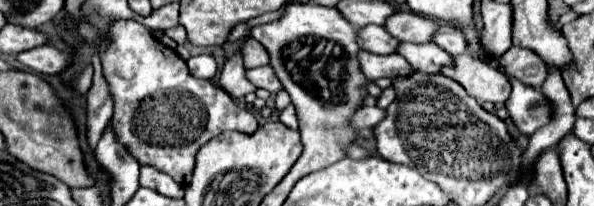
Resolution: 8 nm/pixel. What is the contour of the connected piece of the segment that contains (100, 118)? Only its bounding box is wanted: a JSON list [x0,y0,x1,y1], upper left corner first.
[87,56,113,152]

